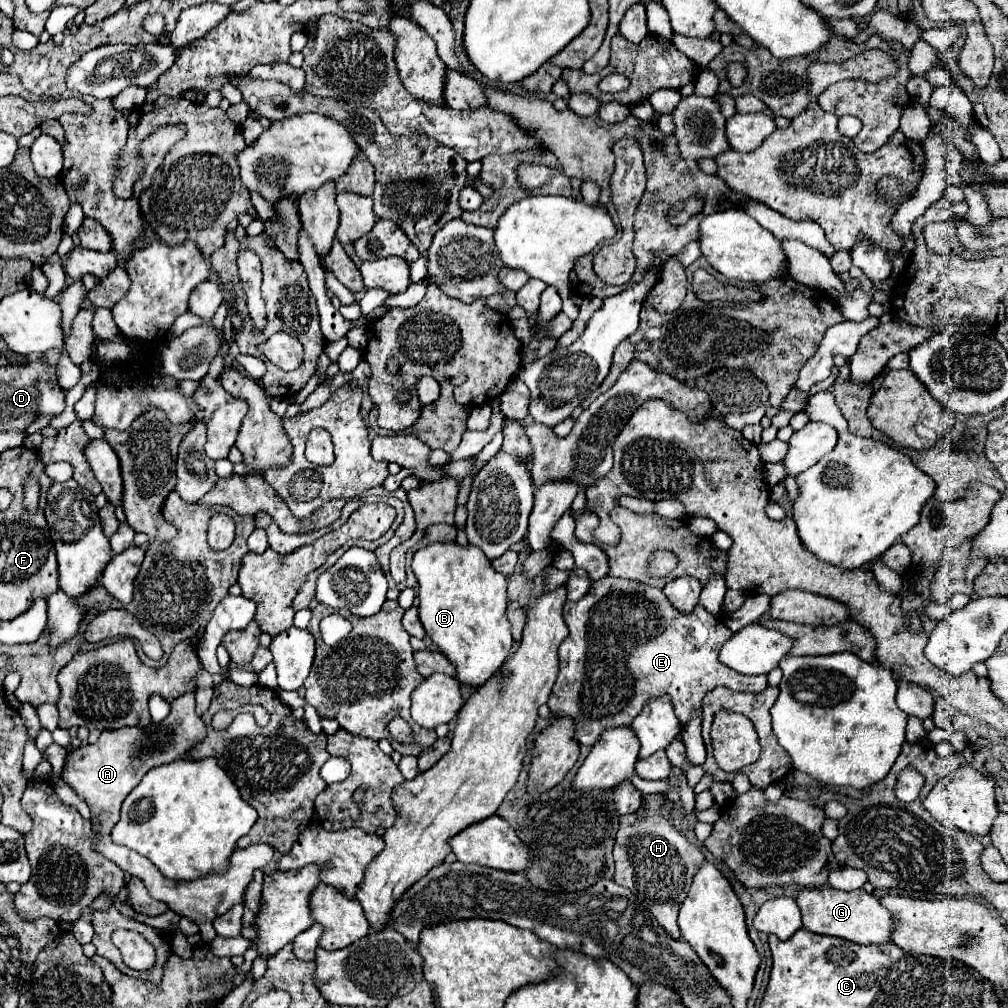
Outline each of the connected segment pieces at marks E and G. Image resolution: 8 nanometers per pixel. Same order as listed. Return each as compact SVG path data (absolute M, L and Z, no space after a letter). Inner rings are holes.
M604 576L592 582L582 600L566 602L564 620L570 634L558 648L560 672L548 700L548 708L556 718L572 718L574 738L586 746L592 746L596 738L600 738L600 734L612 726L628 726L636 714L640 714L644 702L658 694L670 694L676 716L682 724L686 724L692 710L702 706L704 694L716 686L726 686L738 692L762 692L768 686L766 676L744 676L718 662L718 652L730 636L722 616L708 614L700 604L694 608L694 612L680 614L668 602L662 590L642 582Z
M832 886L804 888L796 896L796 904L802 910L802 926L814 934L838 936L856 944L880 944L890 940L892 916L888 916L888 910L880 906L874 894L868 894L862 888L856 892L842 892Z

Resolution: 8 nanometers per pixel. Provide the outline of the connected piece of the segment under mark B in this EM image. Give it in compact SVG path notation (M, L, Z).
M456 542L426 546L412 560L412 570L418 578L422 626L440 652L456 666L454 678L460 686L478 688L500 674L514 644L506 618L508 580L490 566L480 548L464 548Z

